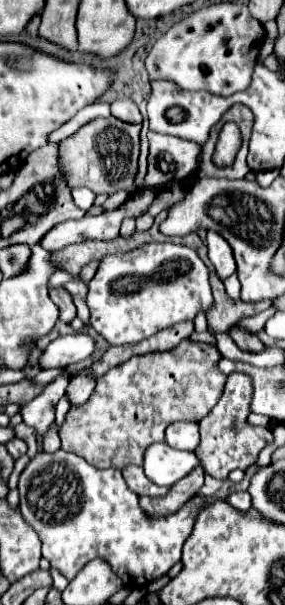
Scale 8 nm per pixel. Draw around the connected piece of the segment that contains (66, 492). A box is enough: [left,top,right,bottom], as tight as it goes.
[19,449,215,589]

